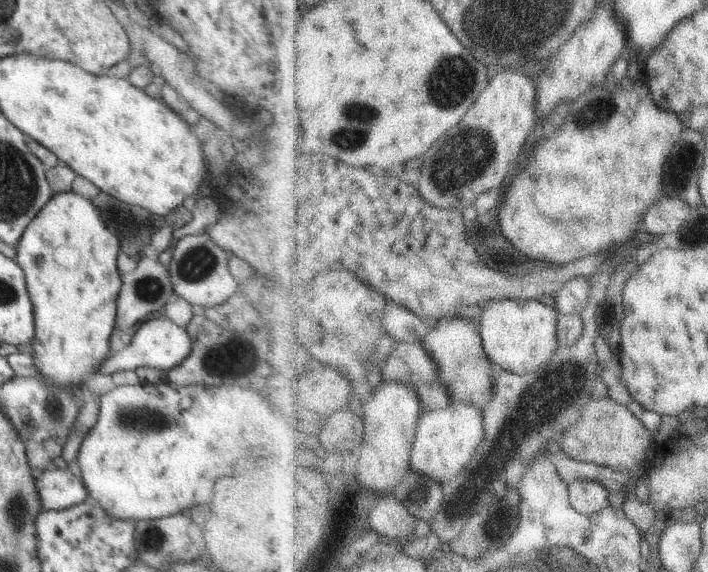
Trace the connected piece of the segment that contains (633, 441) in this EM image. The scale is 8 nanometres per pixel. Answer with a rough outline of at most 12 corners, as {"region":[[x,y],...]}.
{"region":[[588,402],[561,441],[574,460],[631,473],[654,444],[628,405]]}

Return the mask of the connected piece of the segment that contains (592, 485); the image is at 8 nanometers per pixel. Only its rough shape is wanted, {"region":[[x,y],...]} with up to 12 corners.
{"region":[[579,480],[570,485],[572,506],[584,514],[610,506],[604,483]]}

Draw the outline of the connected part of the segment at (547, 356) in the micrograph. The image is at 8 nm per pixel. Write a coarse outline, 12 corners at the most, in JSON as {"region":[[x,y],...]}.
{"region":[[539,300],[492,301],[489,357],[528,375],[561,347],[559,314]]}

